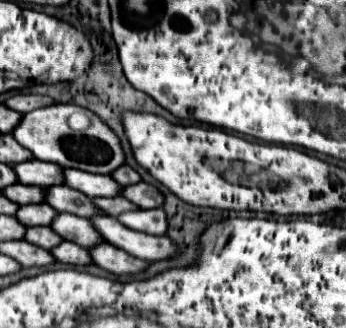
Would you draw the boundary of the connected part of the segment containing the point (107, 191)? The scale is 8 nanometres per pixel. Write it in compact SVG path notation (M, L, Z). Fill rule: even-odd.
M62 169L64 185L88 195L88 197L116 197L120 193L120 185L110 175L94 175L80 169Z

